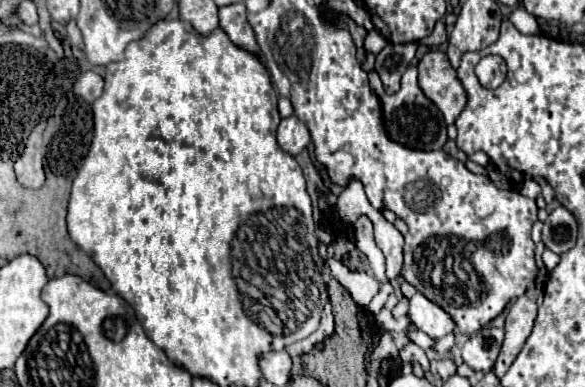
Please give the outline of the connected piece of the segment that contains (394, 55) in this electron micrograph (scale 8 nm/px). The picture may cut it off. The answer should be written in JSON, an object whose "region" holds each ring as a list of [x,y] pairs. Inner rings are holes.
{"region":[[[387,44],[379,54],[377,54],[377,62],[375,62],[375,70],[385,86],[387,94],[395,94],[401,86],[401,76],[405,72],[405,68],[411,64],[413,56],[415,56],[417,44]]]}

